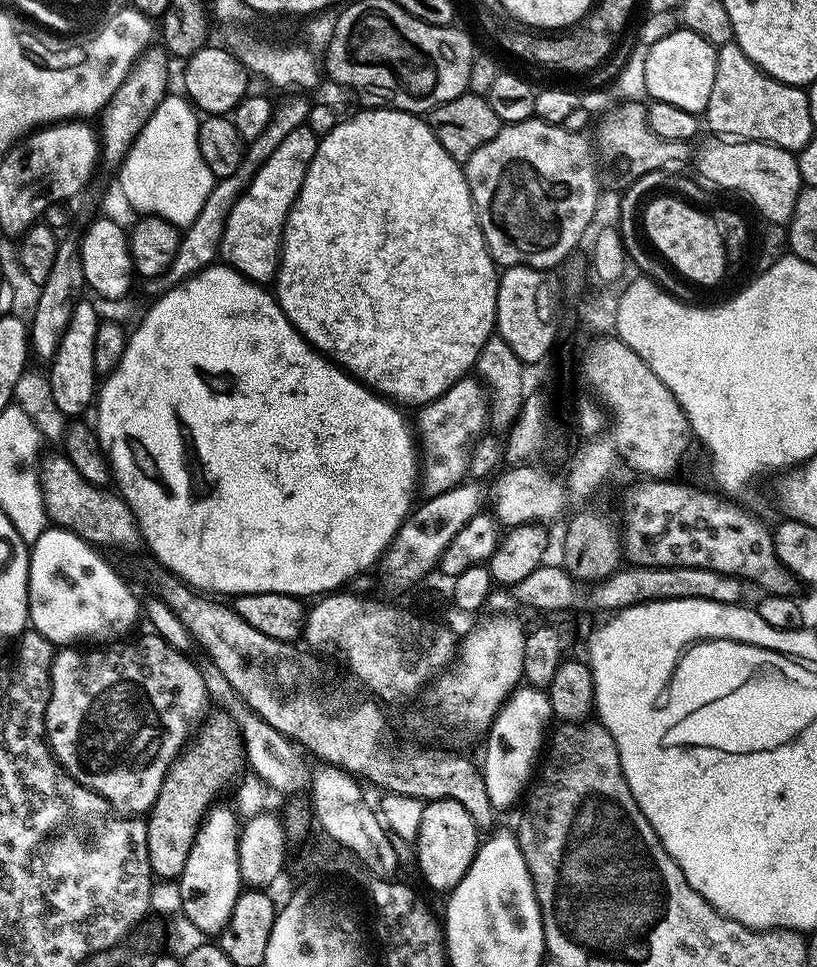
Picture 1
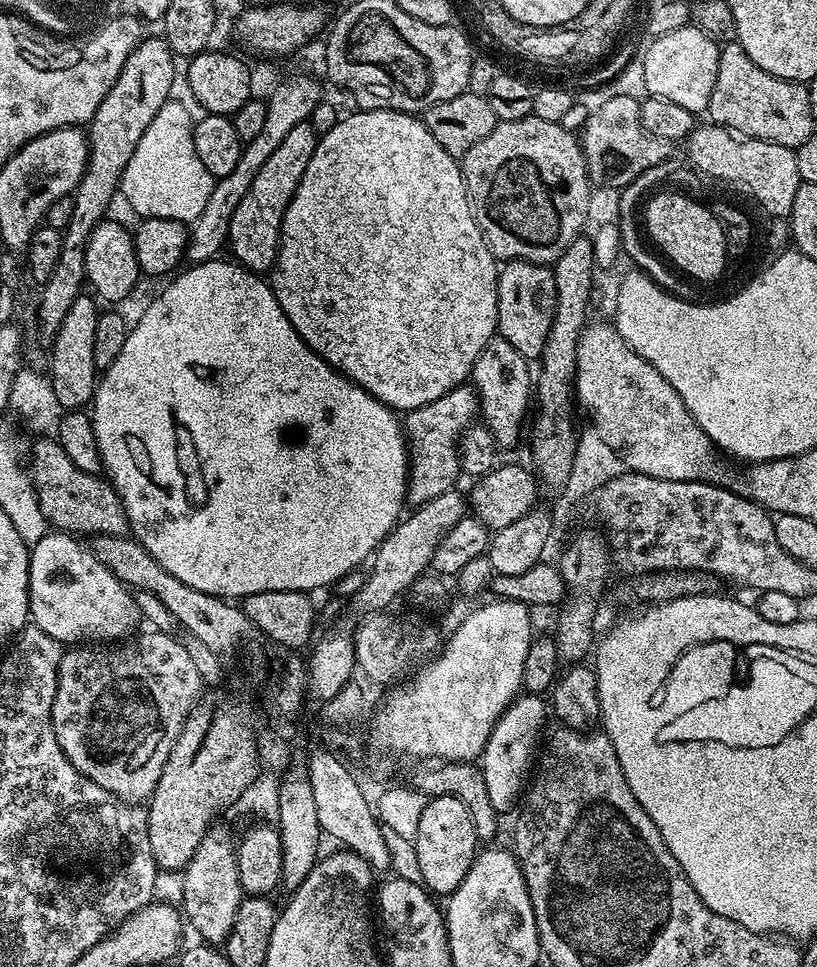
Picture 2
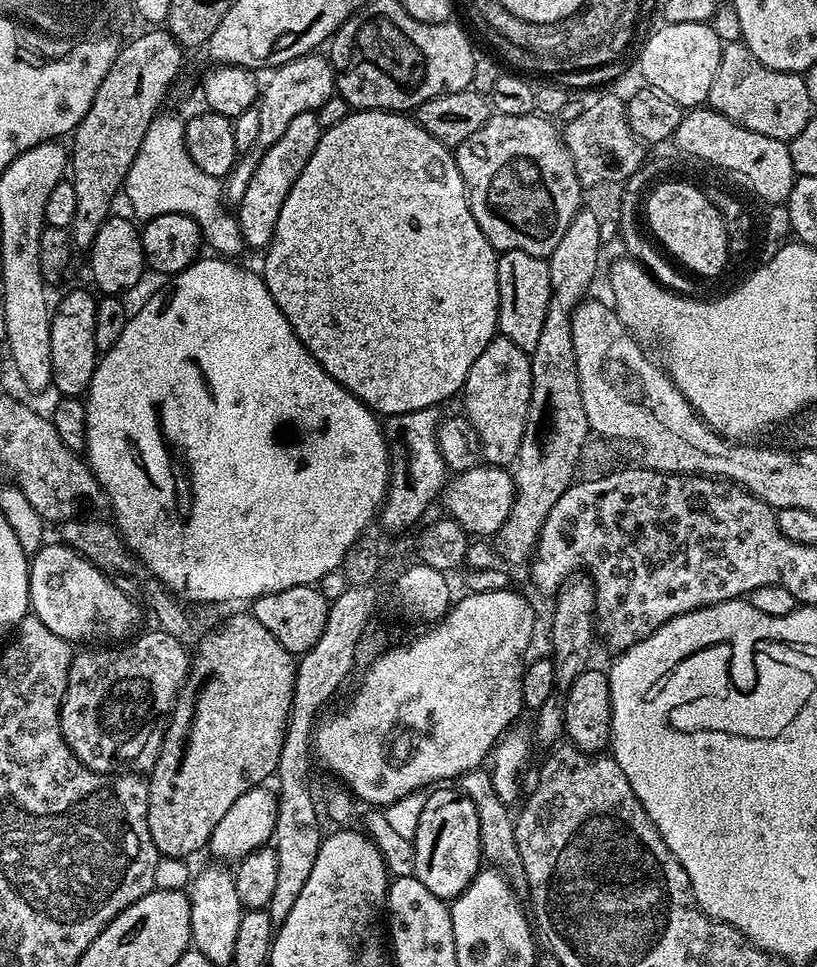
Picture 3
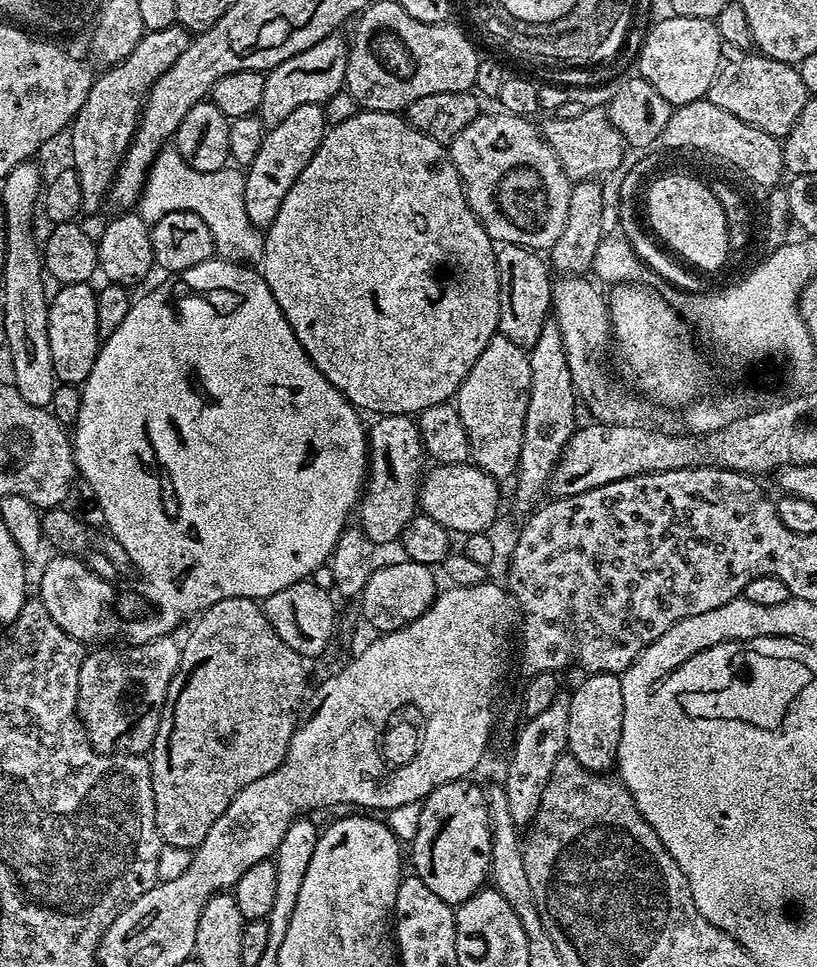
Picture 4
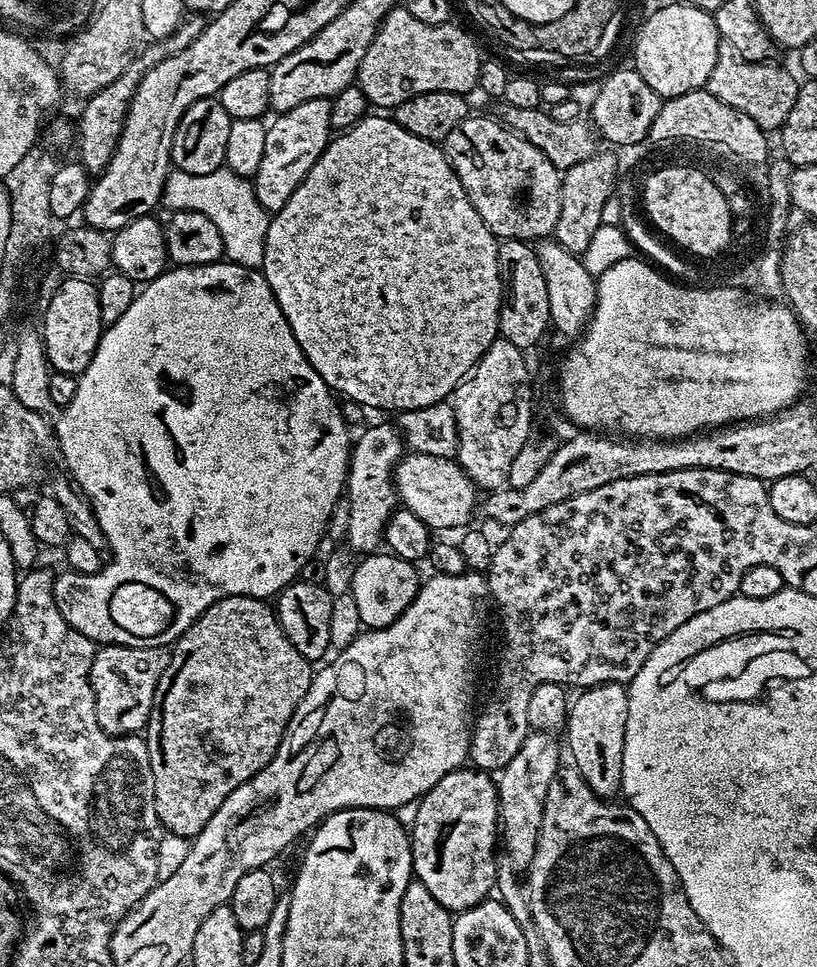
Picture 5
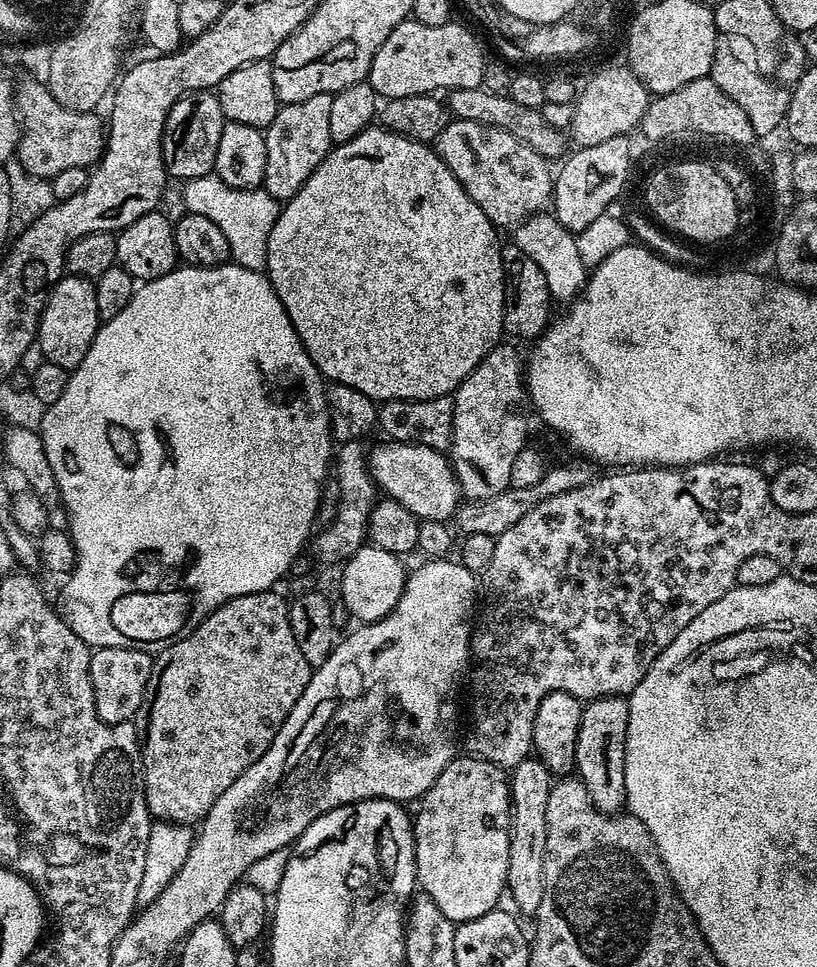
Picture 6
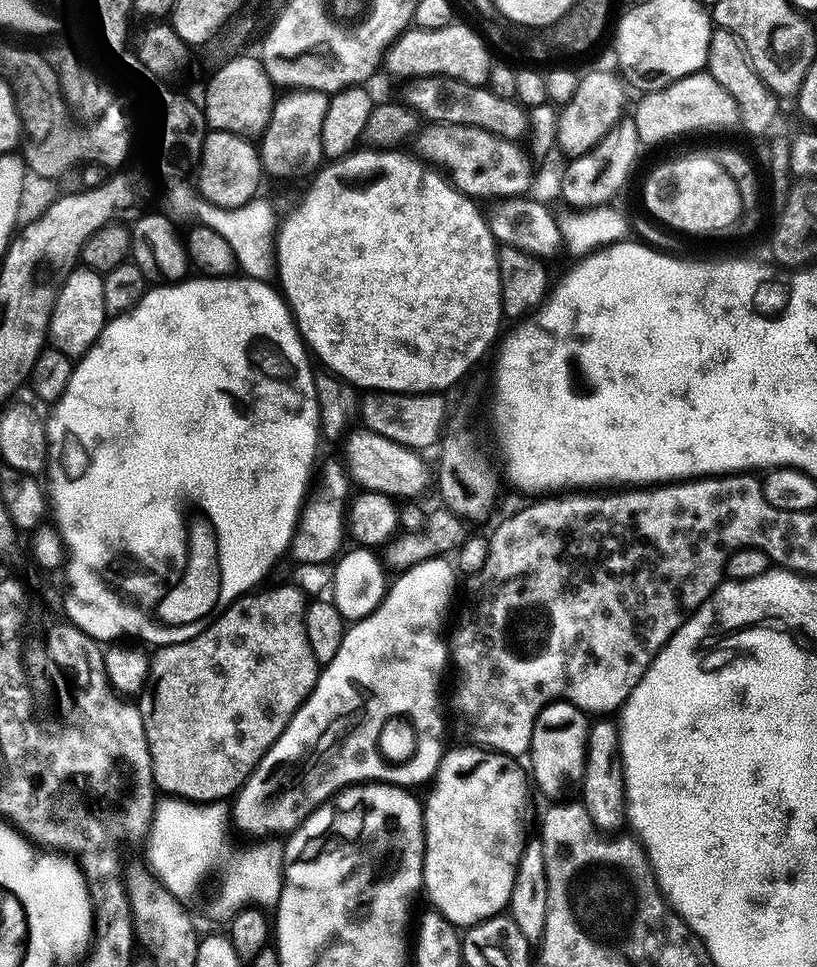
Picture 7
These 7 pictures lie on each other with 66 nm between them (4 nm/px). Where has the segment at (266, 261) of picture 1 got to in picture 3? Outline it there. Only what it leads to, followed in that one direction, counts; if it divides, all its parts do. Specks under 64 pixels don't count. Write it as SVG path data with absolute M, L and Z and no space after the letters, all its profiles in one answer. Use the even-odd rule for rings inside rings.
M316 112L298 114L298 118L290 121L282 138L262 154L262 162L258 162L258 170L254 170L254 178L250 178L250 186L246 186L246 194L242 194L240 203L235 209L236 221L240 224L240 239L252 248L267 249L274 235L274 226L278 226L278 214L282 214L282 202L286 202L286 194L298 182L298 174L306 170L306 162L310 162L310 154L318 146L321 134L320 118Z

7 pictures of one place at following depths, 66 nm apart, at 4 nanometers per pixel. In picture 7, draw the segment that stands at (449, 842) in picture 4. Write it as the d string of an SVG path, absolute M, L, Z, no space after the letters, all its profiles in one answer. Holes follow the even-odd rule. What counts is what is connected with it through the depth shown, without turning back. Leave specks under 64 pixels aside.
M467 746L468 748L452 748L449 747L447 751L445 751L443 758L440 759L440 765L438 766L438 770L436 771L436 775L434 779L431 781L430 787L427 789L428 792L428 801L425 799L422 804L422 811L424 813L424 882L422 885L423 891L426 893L428 891L428 896L432 899L431 907L442 913L442 915L447 918L452 924L456 925L457 929L467 930L472 927L474 924L481 924L484 920L489 920L491 916L499 916L501 913L507 909L508 899L512 896L512 886L514 882L514 878L516 877L516 863L520 860L520 853L522 851L522 843L524 837L522 838L522 828L520 826L520 815L524 812L524 776L526 780L526 772L519 768L517 761L513 759L513 757L506 756L500 752L494 752L486 748L482 748L479 746Z

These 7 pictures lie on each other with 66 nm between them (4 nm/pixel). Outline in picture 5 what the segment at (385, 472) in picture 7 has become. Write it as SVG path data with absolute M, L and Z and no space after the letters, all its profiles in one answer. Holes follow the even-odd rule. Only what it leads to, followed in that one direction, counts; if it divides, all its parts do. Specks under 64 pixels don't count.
M409 451L397 462L394 479L399 503L408 508L410 514L418 514L418 518L422 518L422 522L426 522L430 530L463 529L468 526L463 524L470 523L475 512L477 515L478 489L455 459Z

